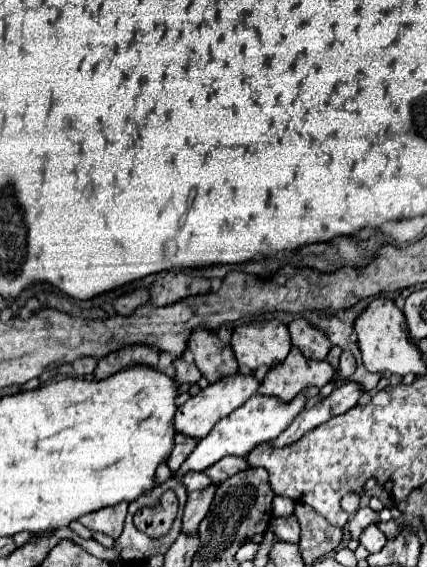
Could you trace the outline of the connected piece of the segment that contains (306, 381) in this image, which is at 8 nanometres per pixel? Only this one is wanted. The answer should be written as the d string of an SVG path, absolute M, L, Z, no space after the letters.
M291 347L287 359L271 367L257 393L275 395L283 401L291 401L309 385L323 387L331 381L333 373L335 369L331 367L331 363L307 359L297 347Z

